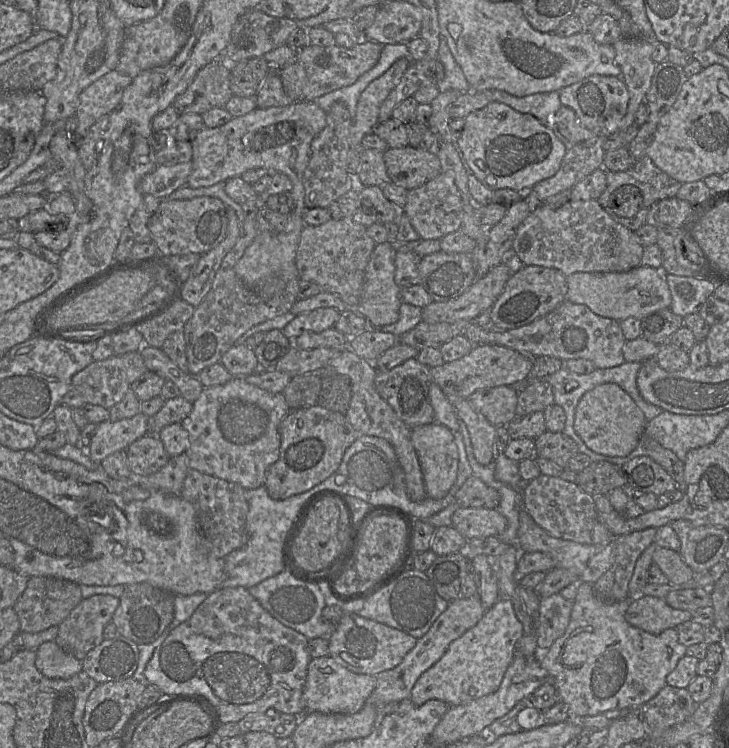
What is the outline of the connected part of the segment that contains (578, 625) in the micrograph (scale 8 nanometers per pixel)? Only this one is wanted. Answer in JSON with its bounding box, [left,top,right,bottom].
[541,582,687,718]

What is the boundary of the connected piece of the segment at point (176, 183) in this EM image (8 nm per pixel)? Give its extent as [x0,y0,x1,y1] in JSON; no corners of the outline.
[139,161,192,200]

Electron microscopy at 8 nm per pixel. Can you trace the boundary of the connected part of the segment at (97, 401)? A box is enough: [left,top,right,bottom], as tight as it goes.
[72,352,148,408]

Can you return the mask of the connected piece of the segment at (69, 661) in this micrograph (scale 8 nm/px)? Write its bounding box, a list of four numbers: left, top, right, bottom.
[35,641,82,679]

